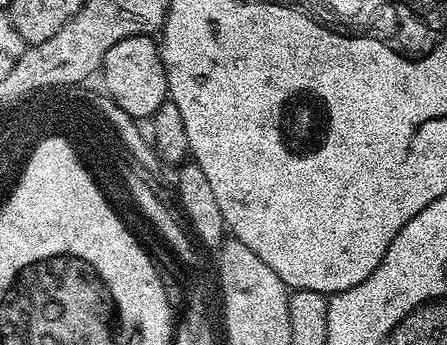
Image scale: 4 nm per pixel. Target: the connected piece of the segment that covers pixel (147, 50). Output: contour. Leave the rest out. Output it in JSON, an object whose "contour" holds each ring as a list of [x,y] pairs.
{"contour":[[[150,34],[130,35],[113,44],[103,58],[107,62],[104,92],[136,121],[150,120],[151,116],[157,113],[157,109],[161,109],[161,105],[169,99],[167,74],[163,68],[163,52],[160,44],[156,40],[154,43],[151,39],[154,38]]]}

